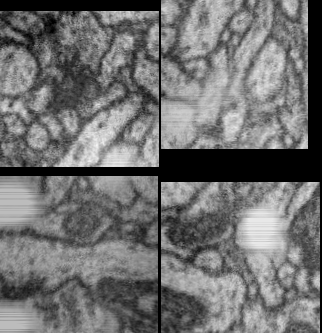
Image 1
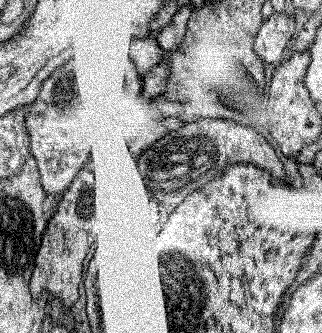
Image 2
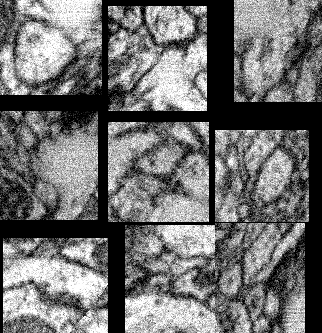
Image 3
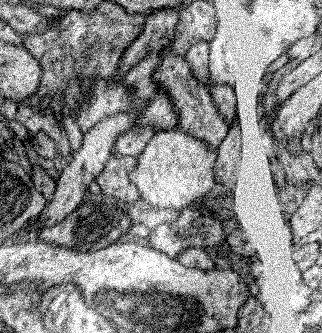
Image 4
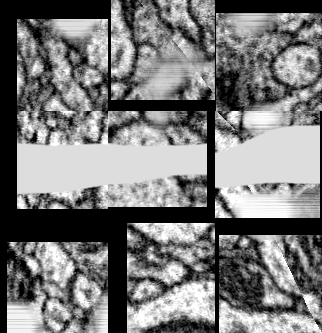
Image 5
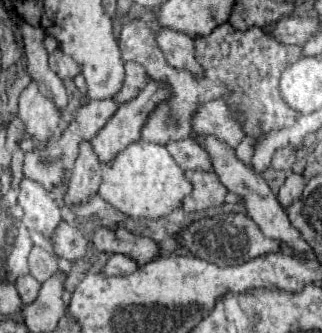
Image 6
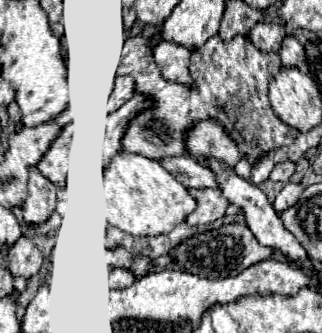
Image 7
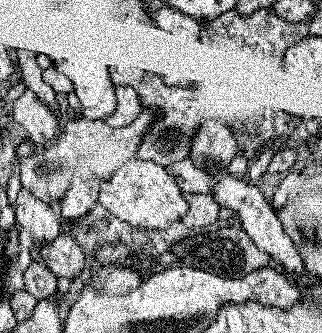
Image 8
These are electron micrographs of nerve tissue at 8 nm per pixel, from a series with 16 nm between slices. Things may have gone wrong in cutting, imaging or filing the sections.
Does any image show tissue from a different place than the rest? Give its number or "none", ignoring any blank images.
2

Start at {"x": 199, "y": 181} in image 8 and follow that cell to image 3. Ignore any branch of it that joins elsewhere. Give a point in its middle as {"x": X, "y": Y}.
{"x": 161, "y": 162}

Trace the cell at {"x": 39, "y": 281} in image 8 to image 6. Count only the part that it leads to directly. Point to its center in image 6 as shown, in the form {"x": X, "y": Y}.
{"x": 43, "y": 265}

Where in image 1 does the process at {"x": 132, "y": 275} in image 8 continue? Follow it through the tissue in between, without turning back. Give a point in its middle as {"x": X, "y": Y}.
{"x": 211, "y": 260}

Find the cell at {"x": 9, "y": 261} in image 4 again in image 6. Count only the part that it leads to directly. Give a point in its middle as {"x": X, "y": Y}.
{"x": 161, "y": 303}

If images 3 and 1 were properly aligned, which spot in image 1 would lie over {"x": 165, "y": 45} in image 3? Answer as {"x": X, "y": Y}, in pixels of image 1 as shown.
{"x": 116, "y": 26}

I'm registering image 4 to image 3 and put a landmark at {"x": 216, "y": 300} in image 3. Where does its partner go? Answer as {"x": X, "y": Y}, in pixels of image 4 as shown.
{"x": 229, "y": 259}

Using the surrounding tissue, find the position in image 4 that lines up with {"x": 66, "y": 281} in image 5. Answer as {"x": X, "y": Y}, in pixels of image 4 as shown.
{"x": 298, "y": 230}

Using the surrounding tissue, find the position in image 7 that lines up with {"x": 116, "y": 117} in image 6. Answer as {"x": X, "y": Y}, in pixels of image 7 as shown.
{"x": 62, "y": 138}

